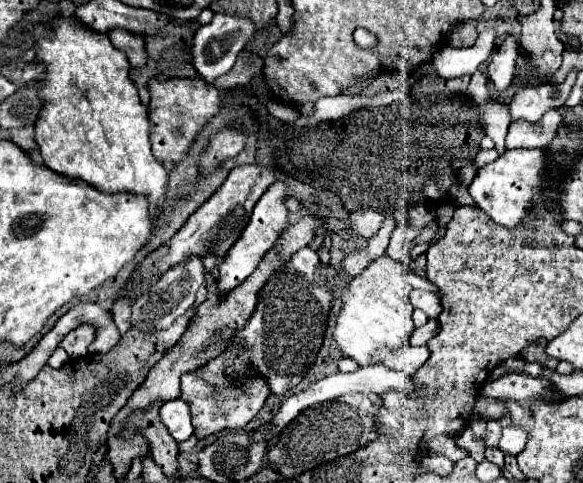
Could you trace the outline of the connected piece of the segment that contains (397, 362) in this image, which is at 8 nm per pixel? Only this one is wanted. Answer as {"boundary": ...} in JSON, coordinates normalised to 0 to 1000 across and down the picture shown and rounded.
{"boundary":[[[702,718],[702,723],[681,723],[681,727],[667,727],[667,723],[647,723],[643,727],[643,743],[650,756],[660,756],[674,768],[691,768],[691,772],[712,772],[715,760],[722,760],[729,752],[729,743],[736,739],[732,718]]]}

